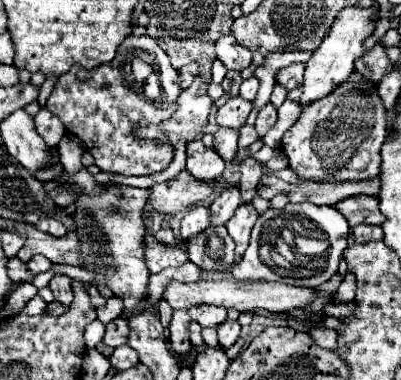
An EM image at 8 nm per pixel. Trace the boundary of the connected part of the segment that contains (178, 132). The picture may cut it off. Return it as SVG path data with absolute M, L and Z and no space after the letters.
M195 77L191 87L179 95L177 111L171 115L171 119L163 121L161 125L139 127L137 135L143 139L165 137L173 145L179 139L193 141L207 125L207 117L209 117L211 107L213 107L213 101L207 95L207 83L203 83L201 77Z

